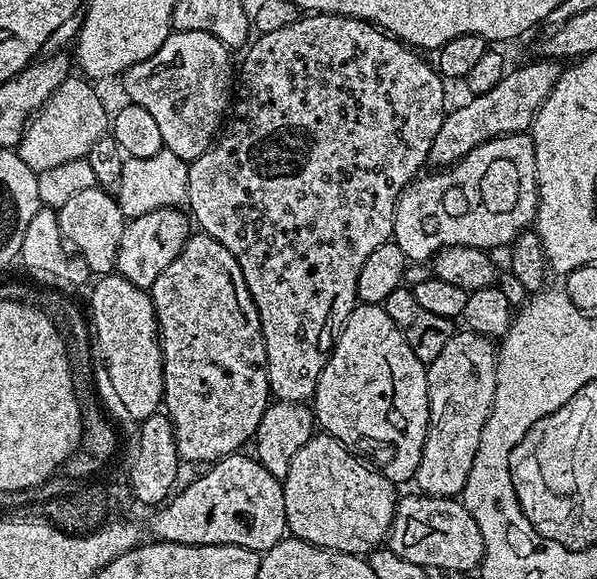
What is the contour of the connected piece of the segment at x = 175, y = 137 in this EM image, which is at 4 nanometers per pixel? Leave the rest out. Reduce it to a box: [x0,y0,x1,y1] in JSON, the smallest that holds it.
[120,30,234,162]

